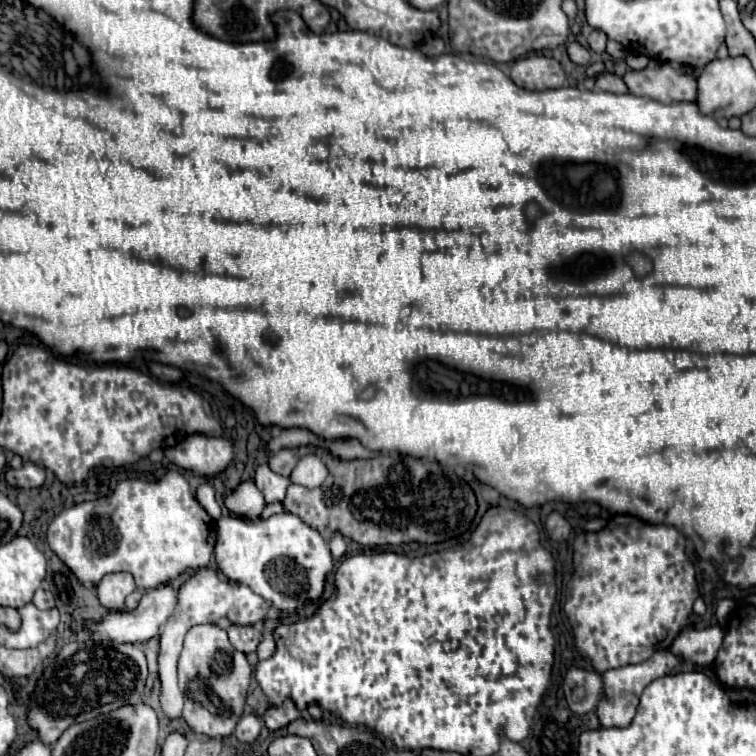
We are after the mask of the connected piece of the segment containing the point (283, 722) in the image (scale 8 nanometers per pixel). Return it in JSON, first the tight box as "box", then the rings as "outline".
{"box":[264,700,300,732],"outline":[[[286,700],[280,706],[270,706],[264,714],[264,724],[270,732],[288,726],[292,720],[300,718],[300,710],[296,708],[296,704],[292,704],[292,700]]]}

